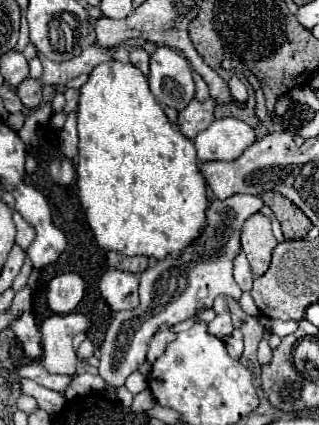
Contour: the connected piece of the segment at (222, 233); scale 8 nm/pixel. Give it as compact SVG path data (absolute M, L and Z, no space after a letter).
M236 195L228 201L214 201L206 211L206 227L176 261L156 261L140 275L140 305L132 311L116 313L114 321L108 325L104 343L100 347L100 377L112 385L122 387L126 377L134 373L144 361L150 349L152 337L158 333L160 325L178 325L200 309L210 309L210 303L218 295L232 295L236 301L242 291L232 277L232 261L240 253L240 229L244 221L262 209L262 199L252 195Z

